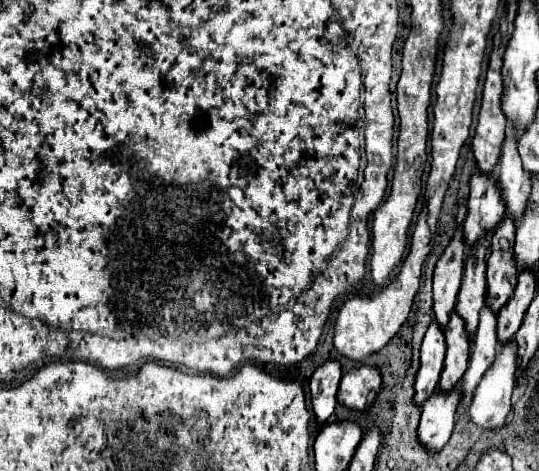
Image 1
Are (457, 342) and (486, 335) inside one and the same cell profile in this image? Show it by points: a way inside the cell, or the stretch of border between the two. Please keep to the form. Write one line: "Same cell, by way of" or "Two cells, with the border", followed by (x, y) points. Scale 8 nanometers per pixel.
Two cells, with the border (459, 387), (460, 380), (463, 378), (463, 375), (465, 374), (465, 371), (467, 370), (469, 364), (470, 348), (472, 347), (471, 339)

